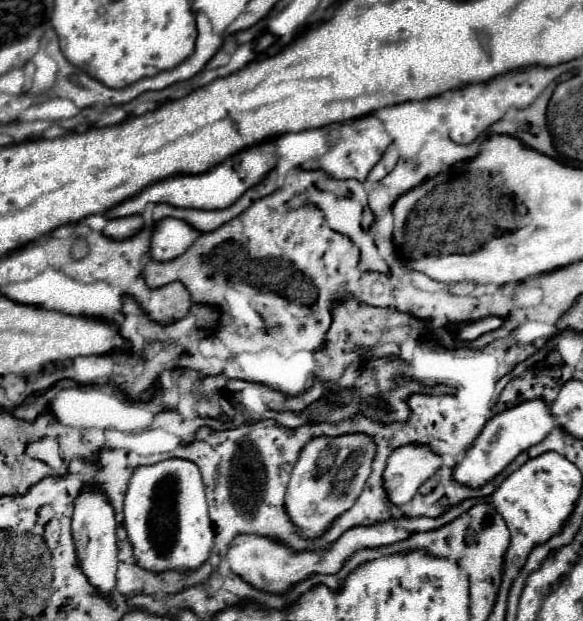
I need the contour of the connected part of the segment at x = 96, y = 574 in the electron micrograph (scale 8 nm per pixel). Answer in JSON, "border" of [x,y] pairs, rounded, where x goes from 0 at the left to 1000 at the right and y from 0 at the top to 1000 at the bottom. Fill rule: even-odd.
{"border":[[[146,787],[129,804],[125,826],[125,871],[132,887],[132,903],[142,926],[166,948],[173,961],[190,961],[197,952],[197,919],[201,919],[201,865],[197,865],[197,826],[173,791]]]}

